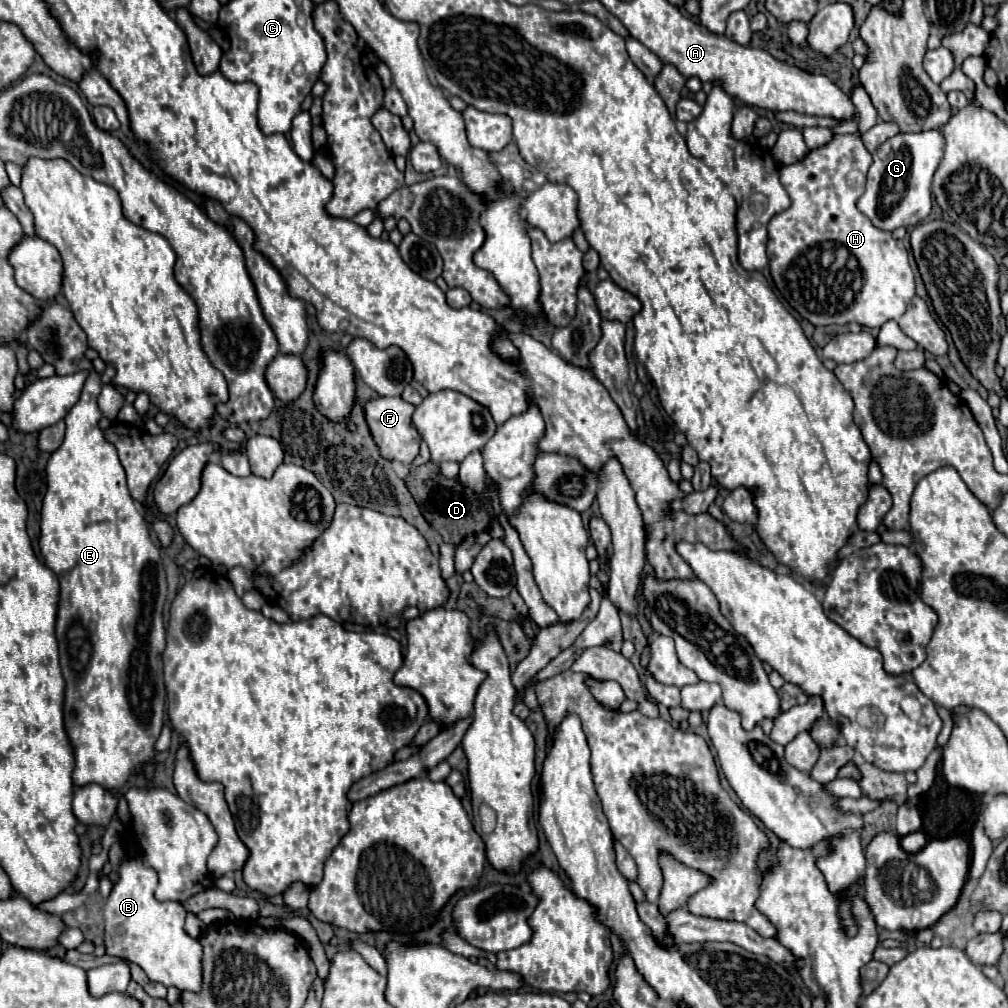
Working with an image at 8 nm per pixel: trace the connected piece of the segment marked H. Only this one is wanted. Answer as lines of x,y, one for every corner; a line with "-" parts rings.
862,129
854,135
836,135
828,145
820,147
820,149
814,149
810,151
802,161
794,163
794,165
786,165
786,167
780,167
780,181
784,185
784,189
788,191
790,199
792,199
792,205
774,215
768,223
768,261
770,261
770,273
772,273
772,279
776,283
776,287
780,289
780,293
784,295
784,299
804,317
808,319
812,325
844,325
844,323
850,323
850,321
856,321
860,323
862,327
880,327
884,325
886,321
890,319
898,319
900,315
906,313
908,309
908,301
912,301
914,297
914,275
912,275
912,269
908,265
908,251
904,249
904,243
900,239
894,239
892,233
888,231
882,231
882,229
876,229
868,217
864,217
858,209
856,209
856,201
858,197
862,195
864,191
864,185
866,185
866,173
868,173
868,167
872,165
872,155
866,151
866,147
862,145

